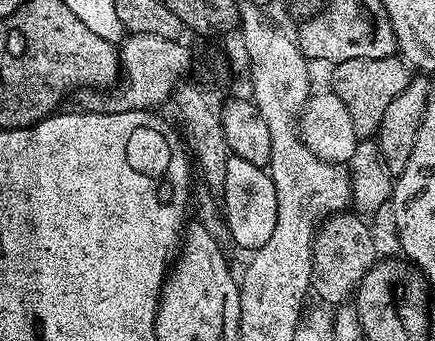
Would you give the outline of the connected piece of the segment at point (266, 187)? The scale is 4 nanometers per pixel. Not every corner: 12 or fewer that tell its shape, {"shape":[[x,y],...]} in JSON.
{"shape":[[230,155],[220,197],[233,244],[270,239],[277,196],[267,170]]}

